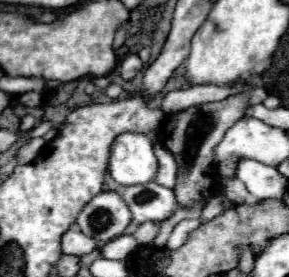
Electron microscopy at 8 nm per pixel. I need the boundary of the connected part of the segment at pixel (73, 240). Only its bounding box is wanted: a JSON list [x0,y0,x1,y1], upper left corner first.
[62,230,96,256]

